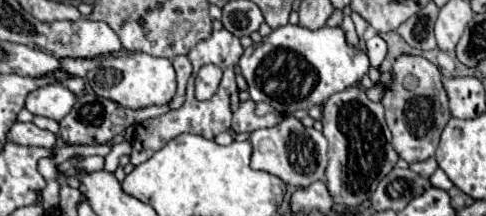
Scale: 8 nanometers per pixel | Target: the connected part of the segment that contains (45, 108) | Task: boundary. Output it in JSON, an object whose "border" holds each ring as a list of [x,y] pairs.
{"border":[[[55,83],[55,85],[45,85],[41,89],[31,91],[31,95],[27,95],[25,107],[33,115],[43,115],[43,117],[61,121],[71,111],[73,103],[75,103],[75,95],[61,83]]]}

